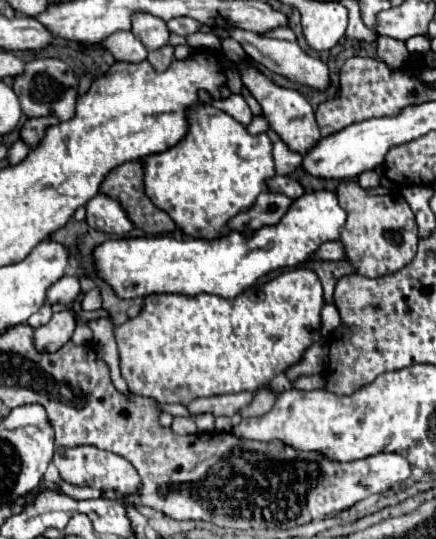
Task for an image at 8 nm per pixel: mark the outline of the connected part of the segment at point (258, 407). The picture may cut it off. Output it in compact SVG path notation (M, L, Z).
M260 390L256 394L256 400L252 400L252 404L248 404L244 410L240 410L240 414L244 418L248 418L248 416L262 416L262 414L272 410L276 400L278 400L278 394L274 390Z

